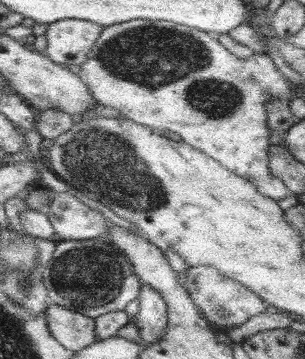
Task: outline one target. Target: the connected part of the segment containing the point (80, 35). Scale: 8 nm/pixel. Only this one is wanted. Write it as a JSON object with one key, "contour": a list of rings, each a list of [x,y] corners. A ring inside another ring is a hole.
{"contour":[[[61,19],[47,25],[46,57],[60,65],[82,65],[102,26],[83,19]]]}

